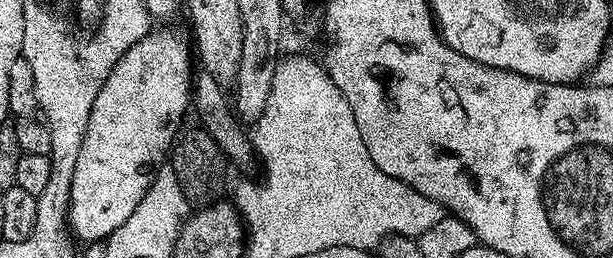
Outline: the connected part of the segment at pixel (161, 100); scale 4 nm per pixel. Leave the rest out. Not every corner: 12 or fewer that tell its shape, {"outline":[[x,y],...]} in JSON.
{"outline":[[167,26],[97,90],[67,223],[106,241],[192,107],[192,45]]}

